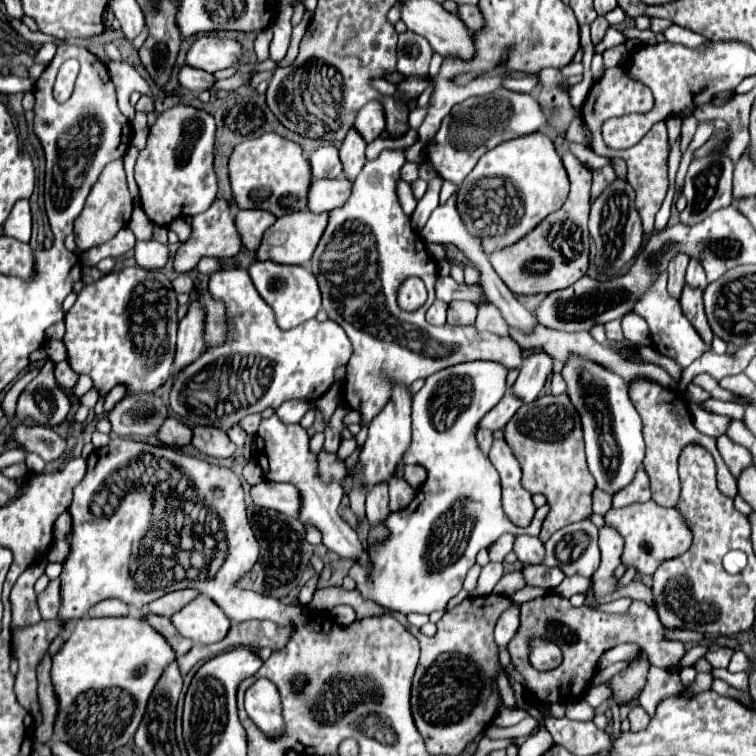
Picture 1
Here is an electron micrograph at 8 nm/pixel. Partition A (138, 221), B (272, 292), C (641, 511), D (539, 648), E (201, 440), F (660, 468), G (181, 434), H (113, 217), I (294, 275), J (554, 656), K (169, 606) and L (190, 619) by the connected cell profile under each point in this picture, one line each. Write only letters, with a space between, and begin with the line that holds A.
A
B I
C
D J
E
F
G
H
K
L

